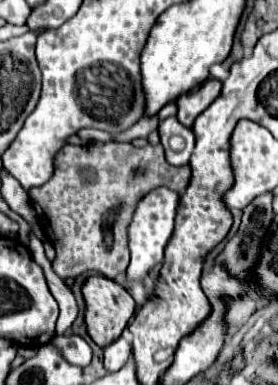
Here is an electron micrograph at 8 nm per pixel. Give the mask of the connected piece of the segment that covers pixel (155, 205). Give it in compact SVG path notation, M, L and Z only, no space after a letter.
M166 187L152 189L150 193L146 193L146 197L142 197L138 201L134 217L128 225L128 247L132 253L132 261L128 265L126 277L132 285L136 285L136 283L146 285L146 281L150 277L150 269L162 265L164 249L174 233L174 219L176 219L178 201L180 201L180 195L174 193L172 189L166 189Z

